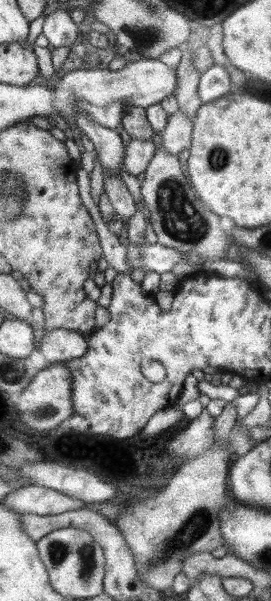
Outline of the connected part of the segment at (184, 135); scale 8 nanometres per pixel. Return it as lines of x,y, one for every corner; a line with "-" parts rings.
177,110
168,117
167,125
159,134
161,147
169,155
179,155
183,149
190,147
193,135
193,120
187,119
185,113

